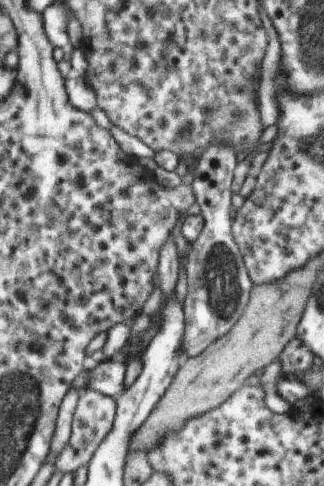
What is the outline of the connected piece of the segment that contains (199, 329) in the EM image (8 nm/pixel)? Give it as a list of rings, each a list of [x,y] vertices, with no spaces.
[[[212,142],[193,167],[192,189],[197,197],[204,225],[199,238],[191,243],[186,265],[187,295],[185,296],[185,330],[182,350],[189,357],[199,356],[204,350],[235,328],[249,302],[253,284],[245,270],[244,255],[231,234],[231,184],[237,166],[235,150],[229,144]]]

